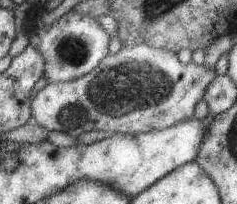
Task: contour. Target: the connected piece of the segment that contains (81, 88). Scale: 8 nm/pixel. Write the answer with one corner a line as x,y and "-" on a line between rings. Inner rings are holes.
142,42
121,46
116,54
106,54
96,68
78,79
47,83
34,94
29,106
35,123
48,132
62,131
73,137
92,129
148,133
192,118
194,105
203,99
211,79
214,79
212,68
192,62
182,64
173,51

